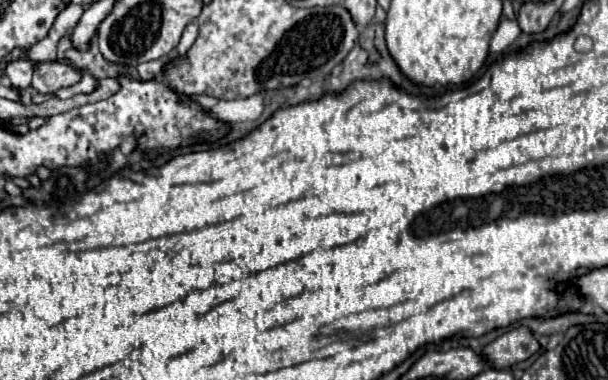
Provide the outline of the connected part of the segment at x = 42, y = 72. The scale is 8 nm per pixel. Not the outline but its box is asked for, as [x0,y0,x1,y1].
[31,61,83,93]

